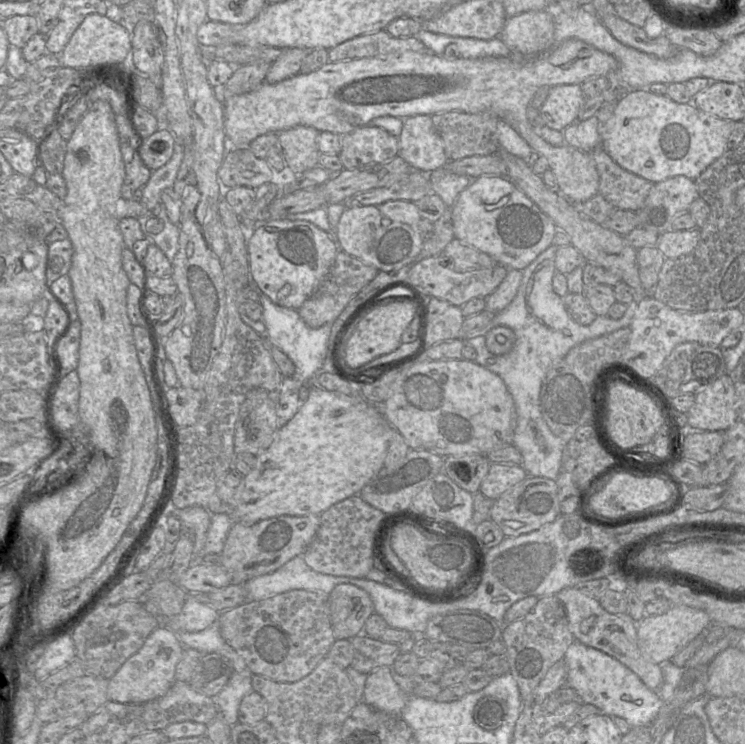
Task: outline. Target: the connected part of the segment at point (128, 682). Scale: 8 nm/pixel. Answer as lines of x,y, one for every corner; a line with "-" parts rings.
159,625
147,637
142,647
130,656
109,679
108,700
119,703
142,704
164,696
176,681
175,671
184,646
173,630

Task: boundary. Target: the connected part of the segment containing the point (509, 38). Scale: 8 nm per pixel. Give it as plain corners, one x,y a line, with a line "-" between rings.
528,11
507,18
500,38
513,54
533,56
549,44
554,46
554,31
551,13

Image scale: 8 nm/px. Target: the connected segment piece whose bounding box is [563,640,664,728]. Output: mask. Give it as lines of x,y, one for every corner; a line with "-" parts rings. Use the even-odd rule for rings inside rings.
575,640
563,659
567,667
566,686
576,690
583,704
596,706
604,715
623,718
635,728
651,724
664,705
657,692
647,687
632,670
598,649

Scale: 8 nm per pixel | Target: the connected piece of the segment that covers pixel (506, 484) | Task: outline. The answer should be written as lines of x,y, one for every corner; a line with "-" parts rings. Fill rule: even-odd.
491,463
479,491
487,498
496,500
527,477
528,475
522,466

